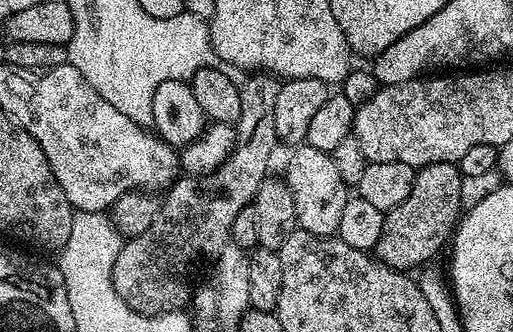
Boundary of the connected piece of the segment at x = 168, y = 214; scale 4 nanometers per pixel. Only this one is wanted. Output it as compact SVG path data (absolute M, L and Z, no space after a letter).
M256 70L251 73L252 76L248 81L243 81L240 84L240 93L242 94L242 114L238 114L236 123L234 125L236 130L236 147L232 149L232 153L225 158L215 171L207 174L184 174L181 175L181 180L173 186L168 192L168 201L165 199L160 206L160 213L154 218L154 222L148 229L142 234L131 237L121 247L118 258L114 262L112 267L112 281L114 282L114 290L126 301L126 303L135 309L136 312L147 312L149 314L159 314L161 312L171 312L173 310L180 310L185 307L186 301L190 296L190 287L188 288L188 275L192 272L192 263L195 260L204 260L209 258L215 258L224 251L226 245L230 240L230 230L234 226L234 218L238 218L238 214L241 210L249 207L252 203L252 195L258 190L258 186L262 186L265 176L269 175L270 169L268 168L272 164L272 151L278 147L278 141L276 138L276 131L274 130L274 98L278 98L278 90L280 89L281 81L277 77L273 76L271 72L263 70Z

